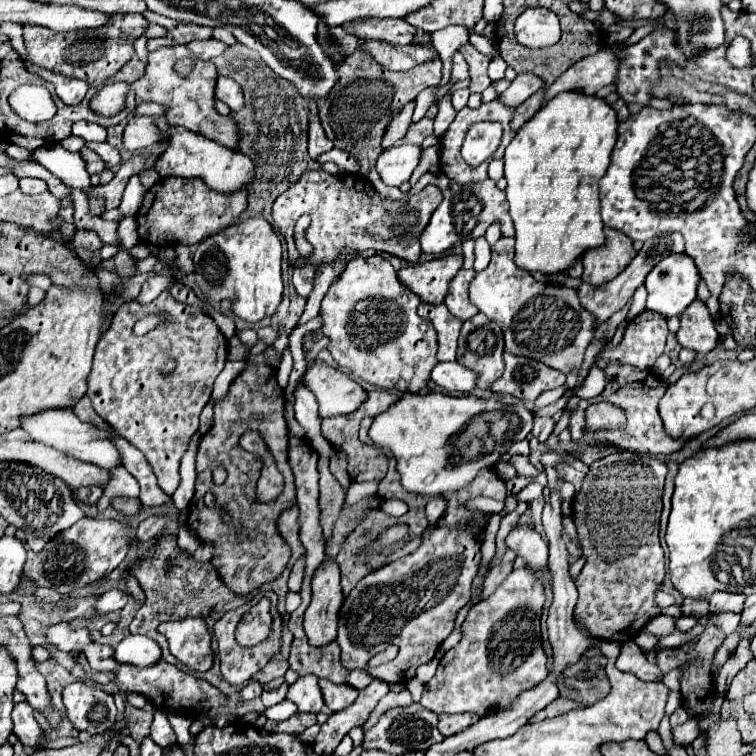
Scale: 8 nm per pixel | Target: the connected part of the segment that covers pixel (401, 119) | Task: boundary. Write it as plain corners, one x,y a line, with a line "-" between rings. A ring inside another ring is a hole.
415,100
408,102
408,104
402,108
402,112
400,112
396,118
392,118
392,122
388,124
386,134
384,134
384,138
382,138
382,150
394,146
398,140
404,138
408,126
410,126
410,118
412,118
412,112
414,112
415,106

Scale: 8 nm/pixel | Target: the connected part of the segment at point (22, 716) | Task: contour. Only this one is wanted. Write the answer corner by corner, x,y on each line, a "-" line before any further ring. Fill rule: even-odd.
28,702
16,704
14,710
12,710
12,720
14,720
14,730
12,732
24,744
26,754
34,754
36,752
36,744
40,740
44,740
44,734
42,734
42,728
38,726
38,722
34,718
32,706
28,706

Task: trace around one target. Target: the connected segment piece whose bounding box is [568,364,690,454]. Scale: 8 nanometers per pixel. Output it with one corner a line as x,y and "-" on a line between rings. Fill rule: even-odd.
620,364
608,366
606,374
610,374
610,382
608,382
606,390
592,400
580,400
578,410
570,416
568,428
572,432
572,438
584,446
608,442
616,448
636,450
636,452
644,452
644,454
672,454
672,452
682,450
682,446
690,438
672,438
672,436
664,434
664,424
662,424
662,418
658,414
658,402
666,390
662,380
656,374
652,374
650,370
648,370
648,380
646,380
646,370
634,370
632,366
620,366
-
596,402
612,402
612,406
622,406
628,422
616,430
596,430
596,432
588,434
588,430
584,430
584,414
580,410
584,410

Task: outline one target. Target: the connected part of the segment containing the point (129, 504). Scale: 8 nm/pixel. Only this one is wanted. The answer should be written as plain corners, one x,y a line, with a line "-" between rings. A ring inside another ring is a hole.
118,496
118,498
112,498
110,504
112,504
114,510
118,510
118,512
124,514
124,516
136,516
136,514
140,514
140,510
142,510
142,504
140,504
138,498

